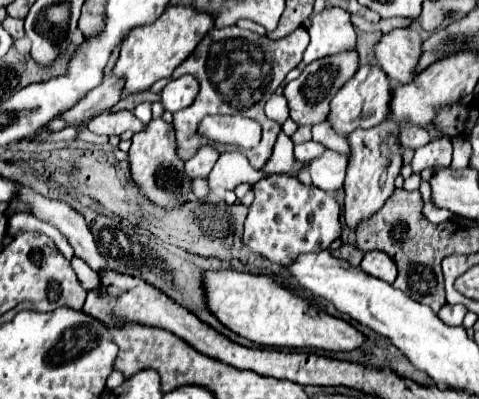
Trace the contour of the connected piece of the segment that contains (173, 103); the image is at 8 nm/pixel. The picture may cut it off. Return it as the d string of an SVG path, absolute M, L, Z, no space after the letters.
M182 76L178 80L170 80L162 90L162 104L168 112L182 110L192 104L198 94L198 82L194 76Z

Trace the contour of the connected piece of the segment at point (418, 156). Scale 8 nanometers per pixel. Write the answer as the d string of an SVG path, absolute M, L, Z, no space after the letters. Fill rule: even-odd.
M432 140L426 146L418 148L412 160L412 170L418 174L424 168L450 166L452 162L452 142L450 140Z

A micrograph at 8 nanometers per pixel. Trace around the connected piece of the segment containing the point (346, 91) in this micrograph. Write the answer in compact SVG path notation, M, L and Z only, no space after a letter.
M360 66L358 72L338 90L330 104L330 126L340 134L350 134L356 128L372 128L390 116L392 84L380 66Z

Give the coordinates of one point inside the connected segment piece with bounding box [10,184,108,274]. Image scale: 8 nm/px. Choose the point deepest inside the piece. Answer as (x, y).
(71, 224)

